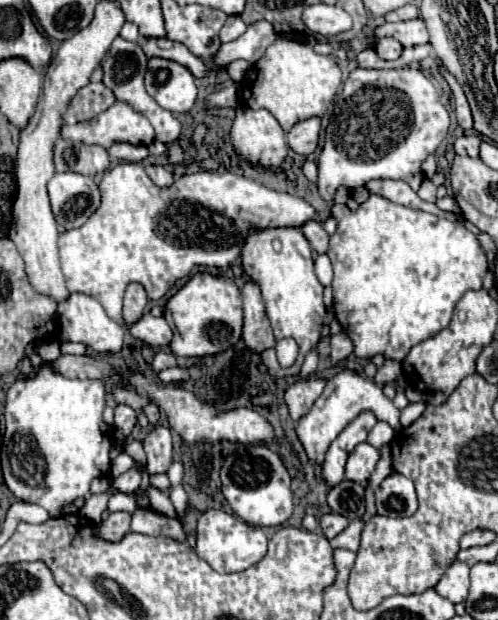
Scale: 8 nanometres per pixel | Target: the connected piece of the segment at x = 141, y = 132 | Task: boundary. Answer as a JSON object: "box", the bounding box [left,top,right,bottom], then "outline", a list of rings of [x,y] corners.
{"box":[60,102,154,148],"outline":[[[114,102],[106,112],[74,126],[64,124],[60,136],[76,142],[90,142],[110,148],[114,142],[148,146],[154,142],[154,128],[146,116],[134,112],[124,102]]]}

